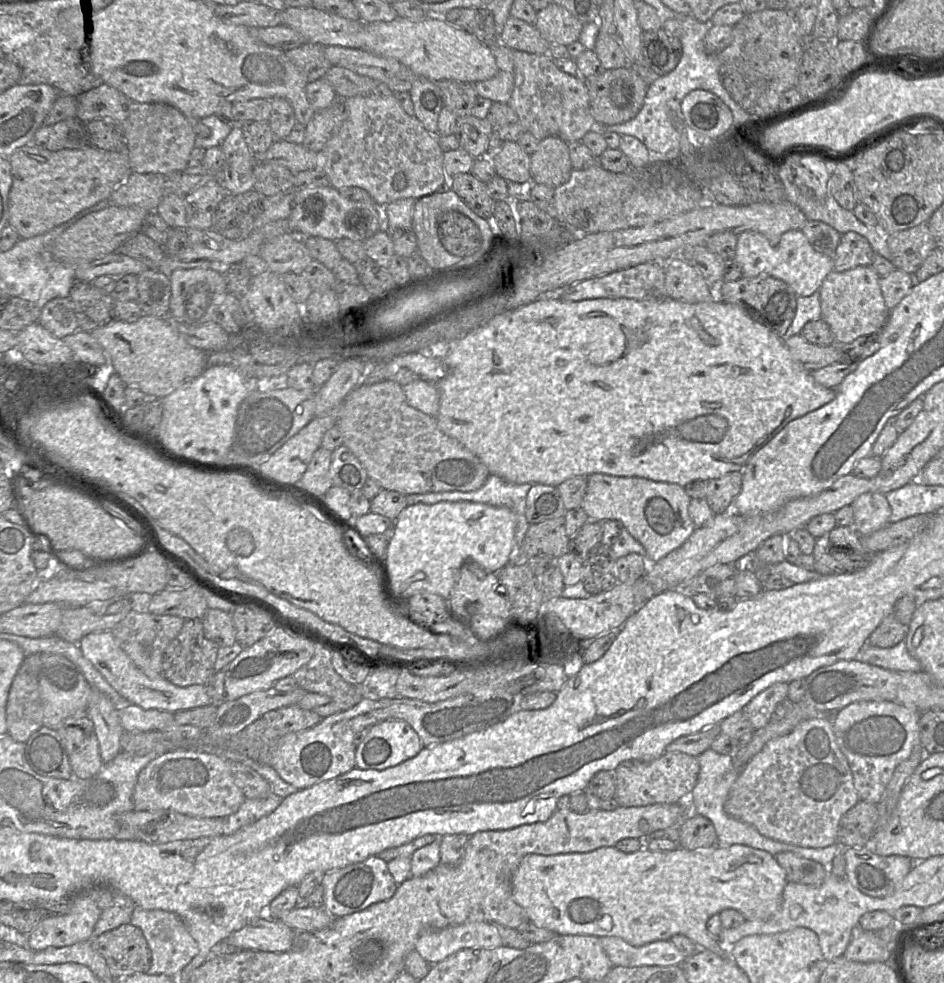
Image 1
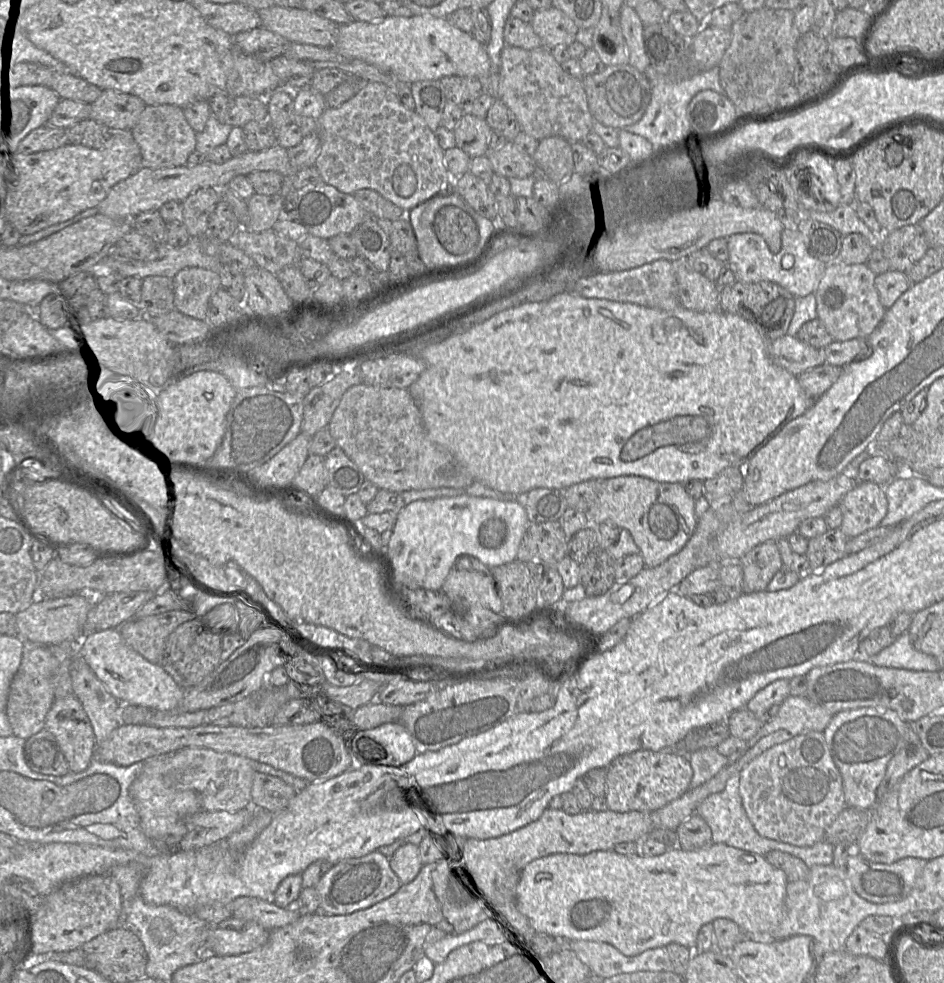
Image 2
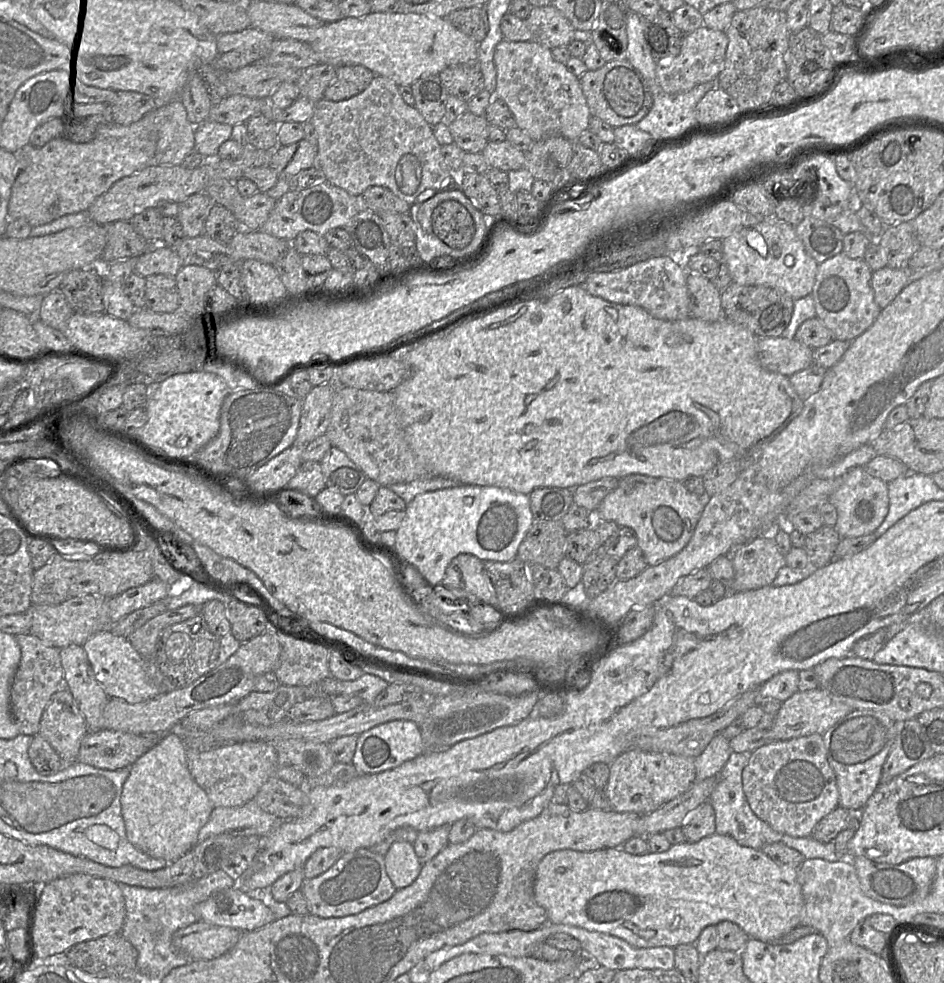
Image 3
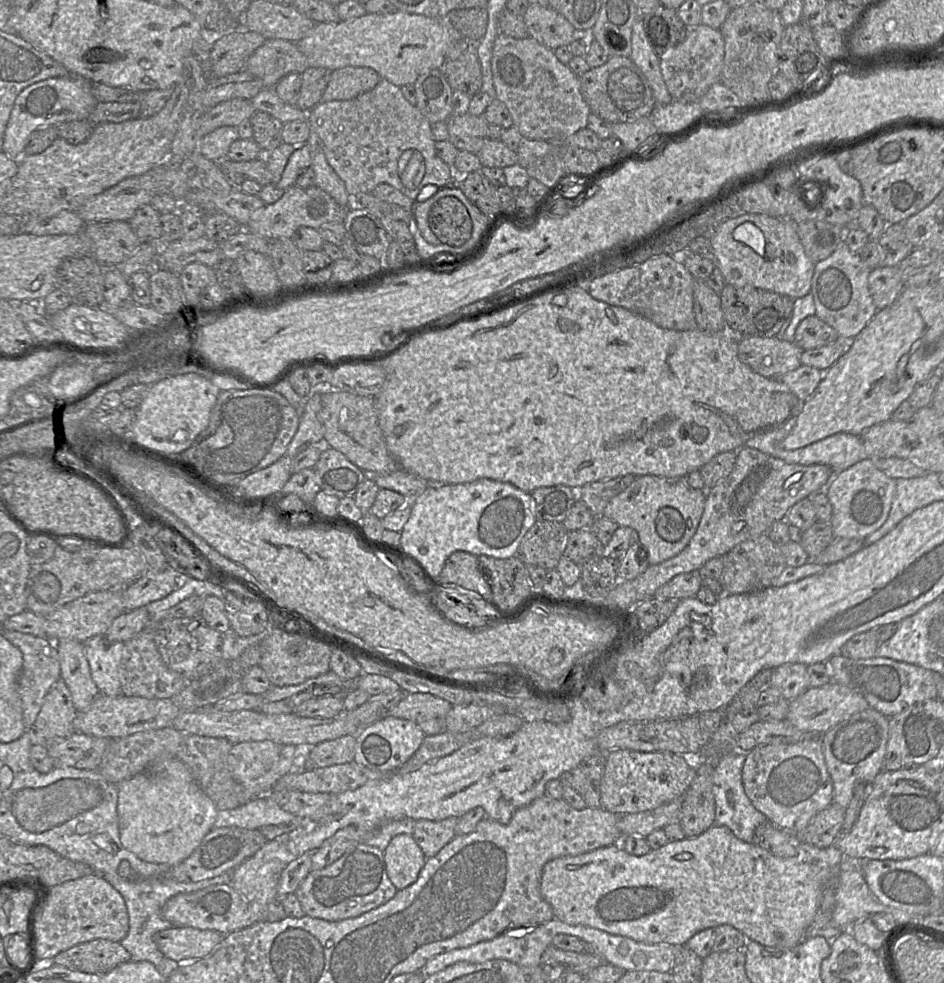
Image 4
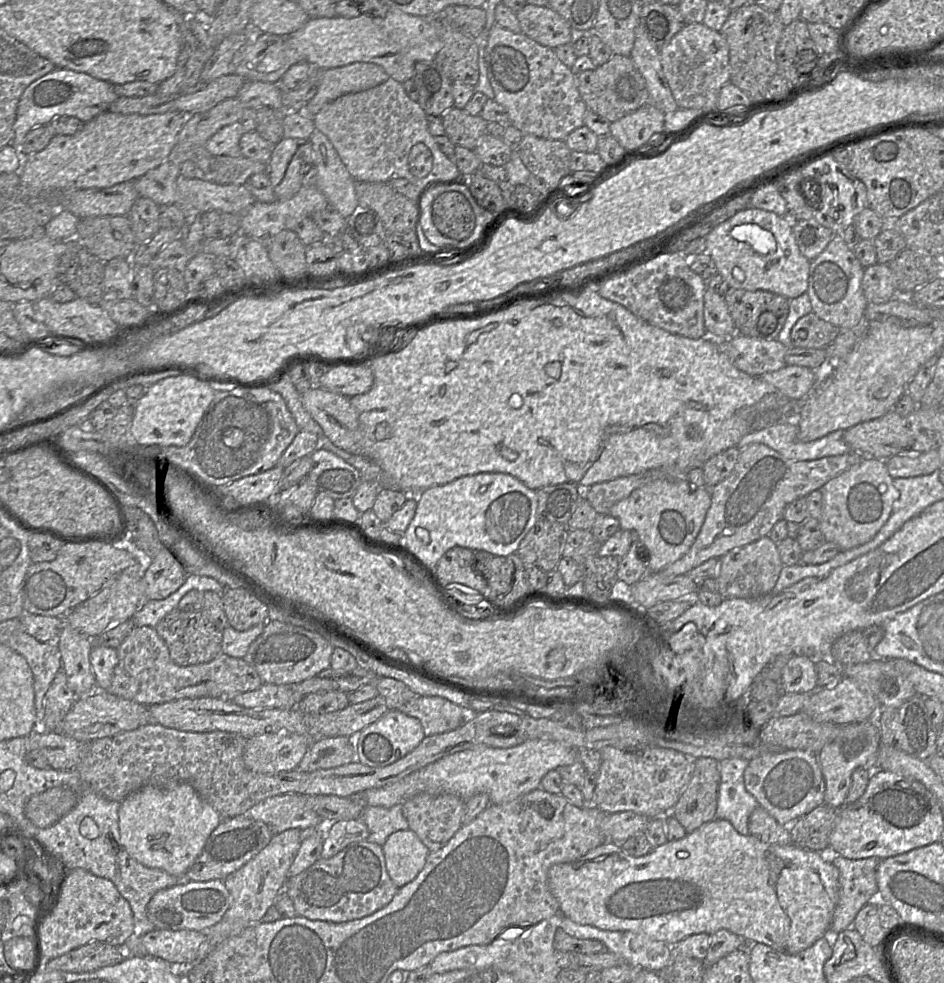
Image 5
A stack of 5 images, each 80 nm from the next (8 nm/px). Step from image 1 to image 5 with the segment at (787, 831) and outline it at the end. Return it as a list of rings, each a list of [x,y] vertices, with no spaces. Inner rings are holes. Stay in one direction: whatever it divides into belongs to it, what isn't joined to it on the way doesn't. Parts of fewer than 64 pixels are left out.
[[[787,749],[756,757],[744,771],[744,785],[758,804],[785,827],[824,803],[825,781],[817,753],[813,752]]]

